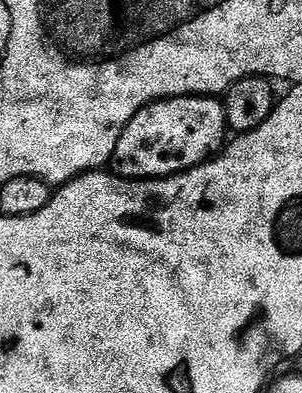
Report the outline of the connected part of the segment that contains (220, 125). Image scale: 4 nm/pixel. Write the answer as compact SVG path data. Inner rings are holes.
M178 96L145 106L125 126L121 142L111 155L113 171L127 180L156 180L196 168L223 151L229 129L222 99L213 96Z

